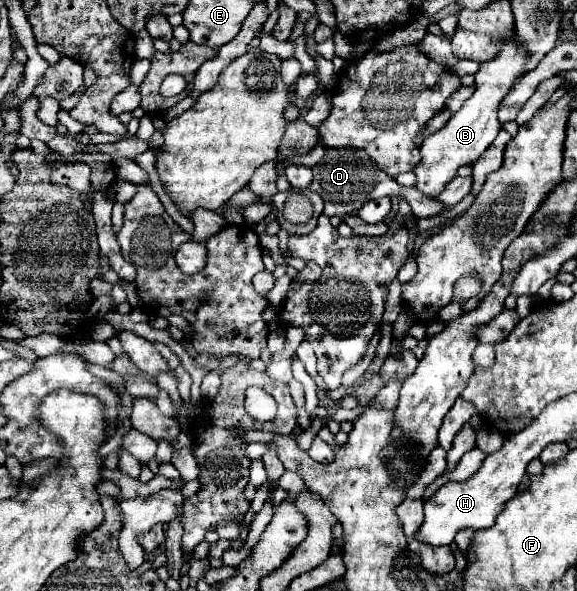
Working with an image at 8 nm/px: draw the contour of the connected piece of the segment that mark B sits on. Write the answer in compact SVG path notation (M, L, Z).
M504 41L498 45L500 53L486 63L480 63L480 69L476 73L476 91L474 95L464 103L464 107L450 117L450 121L424 139L420 153L420 165L416 165L416 189L424 193L430 199L436 199L448 181L456 177L458 167L470 165L474 159L478 159L488 145L496 139L496 133L502 129L502 123L498 121L498 103L504 99L504 95L510 91L510 87L516 83L516 79L522 77L522 69L526 65L526 51L516 41Z

